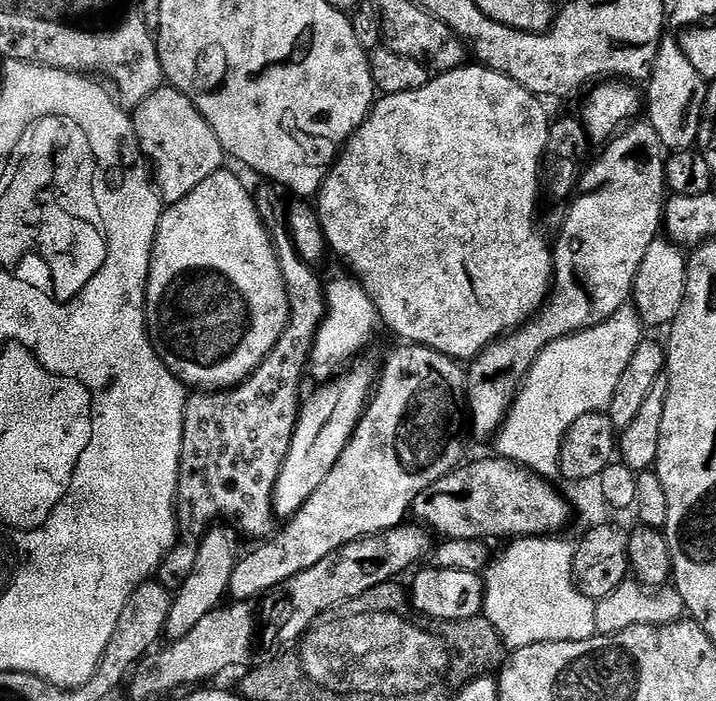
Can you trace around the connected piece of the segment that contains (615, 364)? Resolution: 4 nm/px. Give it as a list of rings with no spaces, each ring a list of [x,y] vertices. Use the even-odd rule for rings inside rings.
[[[625,306],[614,315],[611,320],[602,322],[593,328],[584,328],[580,332],[573,332],[571,336],[564,336],[561,340],[550,342],[536,355],[532,369],[524,378],[516,399],[512,401],[512,409],[508,411],[504,425],[494,437],[496,444],[495,455],[521,468],[529,468],[538,476],[554,478],[560,476],[560,451],[564,436],[582,418],[582,414],[604,412],[610,406],[614,394],[618,390],[618,382],[622,382],[622,374],[626,374],[626,366],[630,366],[630,358],[634,358],[634,350],[638,350],[641,340],[645,339],[646,328],[642,323],[635,307]]]

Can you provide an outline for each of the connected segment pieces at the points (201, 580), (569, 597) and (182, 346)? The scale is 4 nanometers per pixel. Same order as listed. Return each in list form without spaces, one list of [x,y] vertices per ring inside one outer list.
[[[209,527],[203,533],[202,539],[199,541],[199,543],[201,542],[200,548],[198,544],[194,552],[192,572],[184,579],[184,585],[175,589],[170,618],[164,627],[169,641],[180,640],[186,634],[190,634],[190,630],[194,630],[194,626],[198,626],[198,622],[202,622],[202,618],[206,618],[206,614],[219,609],[225,603],[223,600],[226,600],[228,596],[230,574],[234,574],[234,566],[238,559],[237,533],[231,527],[228,527],[229,529],[216,527]]]
[[[559,535],[516,538],[483,573],[483,619],[489,620],[508,650],[529,648],[546,642],[574,642],[585,639],[586,614],[594,602],[576,588],[572,579],[576,544],[559,540]]]
[[[221,170],[210,174],[202,186],[196,186],[182,202],[167,205],[163,209],[158,234],[154,238],[152,247],[152,261],[150,262],[150,274],[148,275],[148,289],[144,299],[144,315],[148,337],[152,340],[154,350],[162,358],[162,362],[185,385],[191,386],[215,386],[224,390],[229,386],[235,386],[241,380],[247,380],[252,371],[264,361],[274,350],[278,338],[284,333],[284,327],[288,324],[288,295],[286,286],[282,282],[282,270],[278,270],[278,258],[272,249],[272,239],[260,221],[260,215],[256,209],[253,193],[229,170]]]

